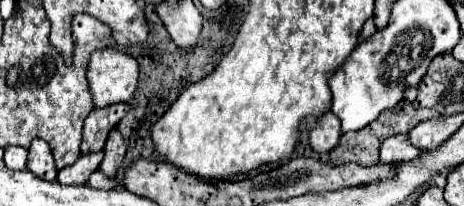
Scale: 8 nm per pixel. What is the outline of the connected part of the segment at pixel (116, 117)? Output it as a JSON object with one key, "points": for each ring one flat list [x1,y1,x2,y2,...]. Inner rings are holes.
{"points":[[111,104,89,112,83,126,81,154,103,150,109,132,119,124,119,120,127,114,127,110,129,110,129,104]]}

